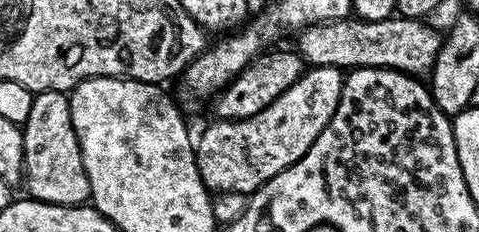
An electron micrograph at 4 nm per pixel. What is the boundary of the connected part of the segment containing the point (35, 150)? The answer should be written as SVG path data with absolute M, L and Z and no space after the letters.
M52 89L46 93L36 94L31 103L31 115L27 115L21 130L23 135L23 174L24 188L29 188L28 196L35 201L46 201L56 205L83 205L90 200L89 184L83 167L83 155L79 147L79 139L75 135L75 127L71 123L71 107L65 93Z

